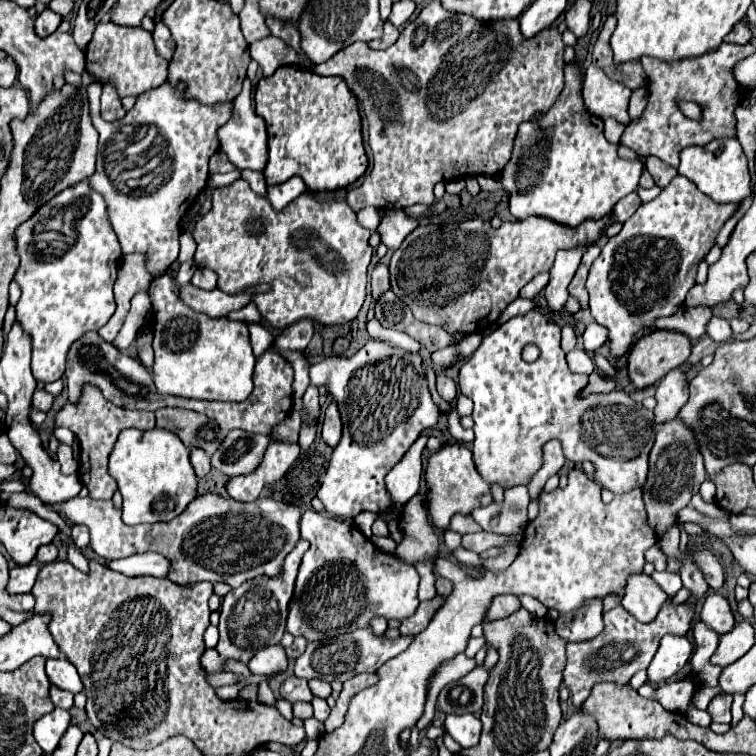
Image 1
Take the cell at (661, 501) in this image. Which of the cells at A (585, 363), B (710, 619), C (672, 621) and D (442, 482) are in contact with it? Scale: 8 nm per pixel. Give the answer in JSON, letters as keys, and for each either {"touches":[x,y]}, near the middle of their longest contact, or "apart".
{"A":"apart","B":"apart","C":"apart","D":"apart"}

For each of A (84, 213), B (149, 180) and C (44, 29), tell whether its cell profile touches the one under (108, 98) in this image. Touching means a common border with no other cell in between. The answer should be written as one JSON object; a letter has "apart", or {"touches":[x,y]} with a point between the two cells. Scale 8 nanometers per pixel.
{"A":"apart","B":{"touches":[115,120]},"C":"apart"}

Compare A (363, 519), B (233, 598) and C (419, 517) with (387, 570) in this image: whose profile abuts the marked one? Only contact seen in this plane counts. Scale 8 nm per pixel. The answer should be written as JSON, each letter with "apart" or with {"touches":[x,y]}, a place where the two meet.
{"A":{"touches":[360,531]},"B":{"touches":[295,579]},"C":{"touches":[402,560]}}

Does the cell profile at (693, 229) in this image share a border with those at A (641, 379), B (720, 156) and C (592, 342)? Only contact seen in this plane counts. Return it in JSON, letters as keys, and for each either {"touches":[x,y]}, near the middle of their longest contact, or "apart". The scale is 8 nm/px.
{"A":{"touches":[636,337]},"B":{"touches":[703,192]},"C":{"touches":[604,328]}}

